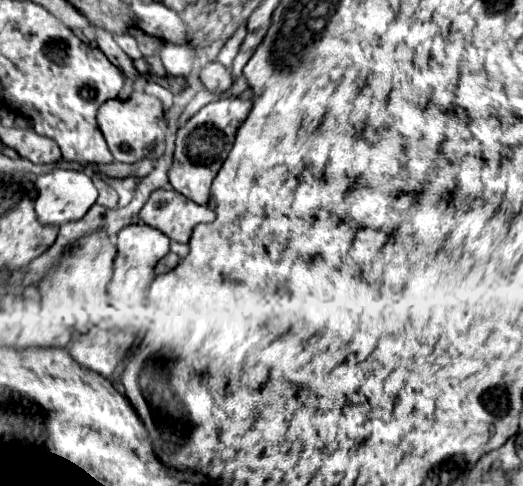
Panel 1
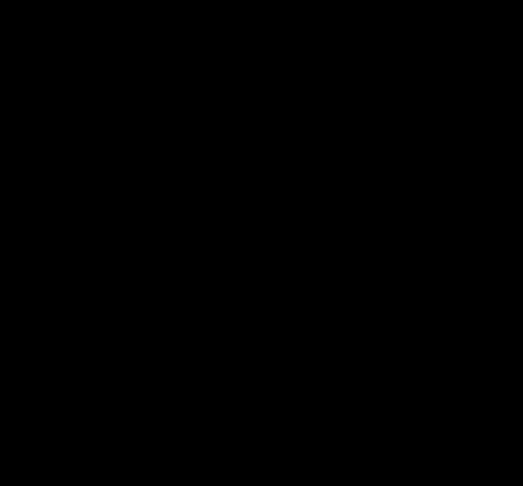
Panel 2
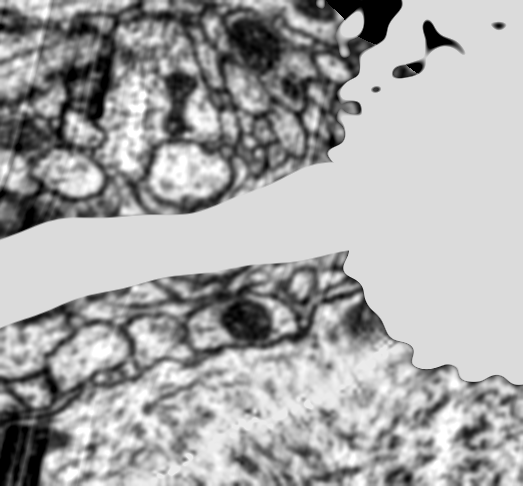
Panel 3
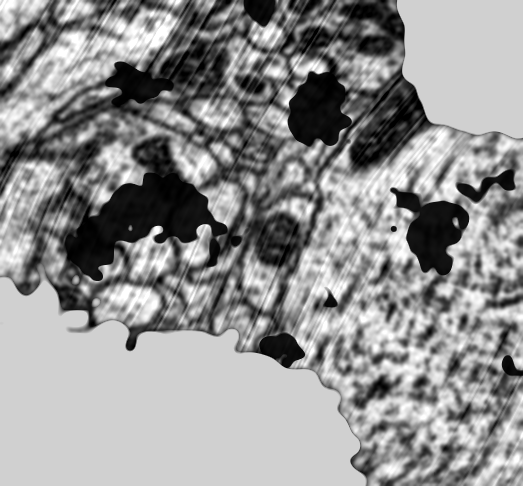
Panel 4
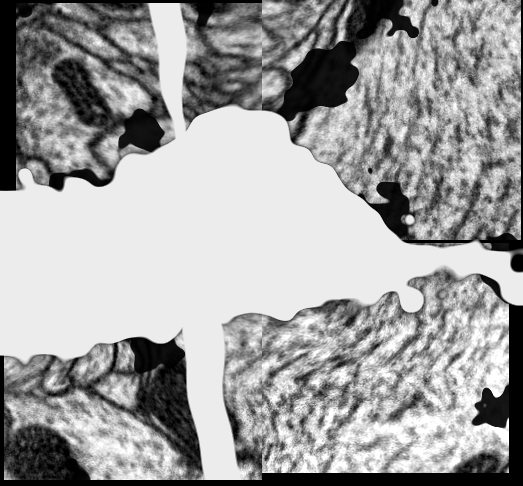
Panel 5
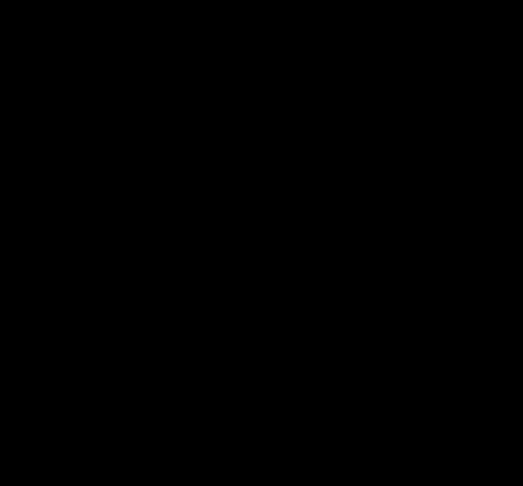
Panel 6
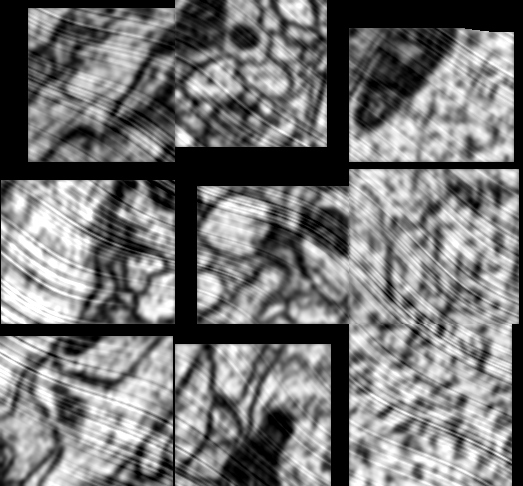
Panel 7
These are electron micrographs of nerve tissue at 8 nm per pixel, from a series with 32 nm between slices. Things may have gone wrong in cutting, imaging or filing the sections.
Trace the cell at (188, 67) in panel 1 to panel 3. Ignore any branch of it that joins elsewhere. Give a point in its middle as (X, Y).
(274, 155)

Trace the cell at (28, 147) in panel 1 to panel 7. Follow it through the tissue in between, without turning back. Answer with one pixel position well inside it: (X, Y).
(141, 265)

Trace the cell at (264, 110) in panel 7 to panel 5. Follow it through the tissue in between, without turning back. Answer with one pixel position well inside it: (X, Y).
(249, 74)

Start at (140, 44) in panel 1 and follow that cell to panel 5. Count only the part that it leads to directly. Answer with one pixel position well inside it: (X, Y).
(214, 64)

